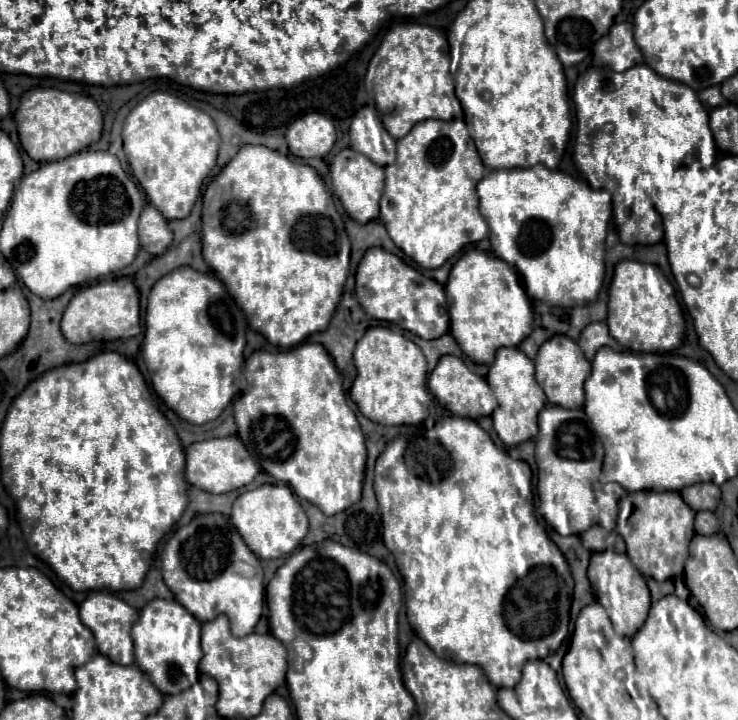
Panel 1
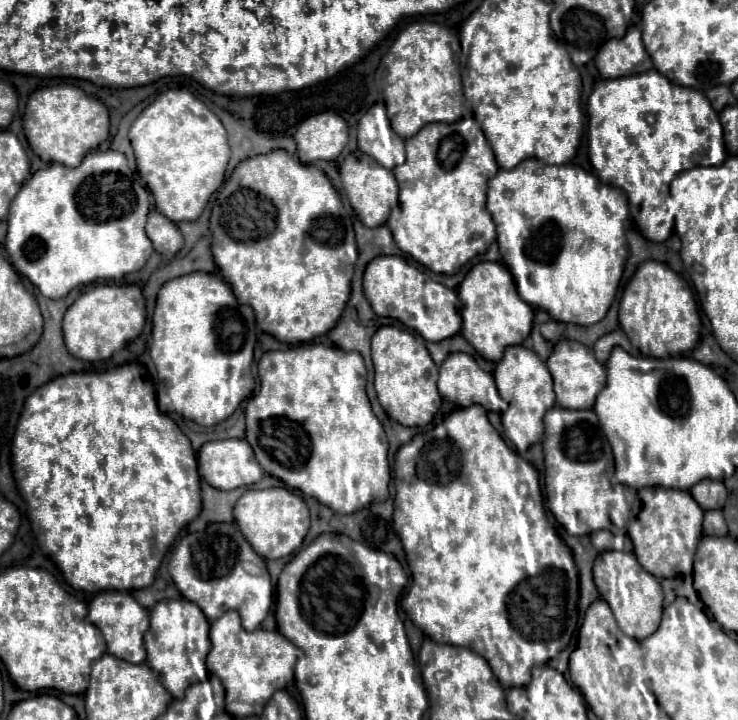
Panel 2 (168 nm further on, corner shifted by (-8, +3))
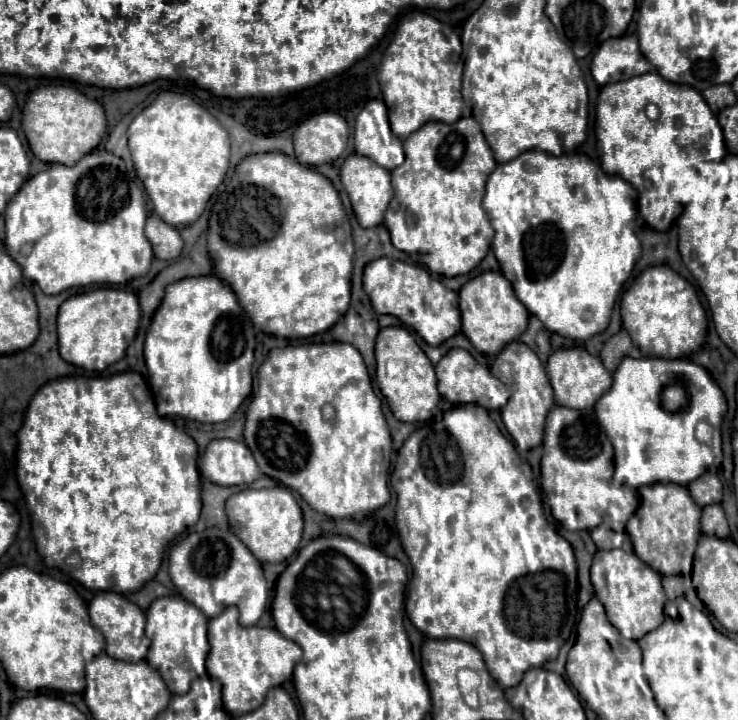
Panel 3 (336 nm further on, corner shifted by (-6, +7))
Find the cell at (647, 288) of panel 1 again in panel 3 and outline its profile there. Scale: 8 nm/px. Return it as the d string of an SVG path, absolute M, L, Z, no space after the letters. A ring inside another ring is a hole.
M654 265L644 269L634 285L622 295L620 301L622 327L630 333L632 343L650 357L678 359L702 347L706 337L706 313L694 287L678 277L668 265Z

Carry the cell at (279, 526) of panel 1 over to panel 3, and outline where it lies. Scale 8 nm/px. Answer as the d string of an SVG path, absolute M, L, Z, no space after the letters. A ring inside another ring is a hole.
M276 485L270 489L242 489L226 501L226 515L234 535L238 535L238 539L250 547L258 561L280 563L288 559L300 545L304 525L302 509L292 491L286 487Z

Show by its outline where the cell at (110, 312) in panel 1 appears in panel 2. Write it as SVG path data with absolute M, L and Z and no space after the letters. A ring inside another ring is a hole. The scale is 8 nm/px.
M100 285L82 293L64 313L64 343L70 355L82 361L106 361L114 351L120 351L128 341L136 339L146 321L146 305L138 285Z

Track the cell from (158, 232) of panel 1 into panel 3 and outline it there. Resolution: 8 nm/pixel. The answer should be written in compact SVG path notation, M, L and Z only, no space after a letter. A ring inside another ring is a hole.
M150 215L146 221L146 237L152 243L154 255L158 259L176 259L182 253L182 237L178 229L164 223L160 217Z

